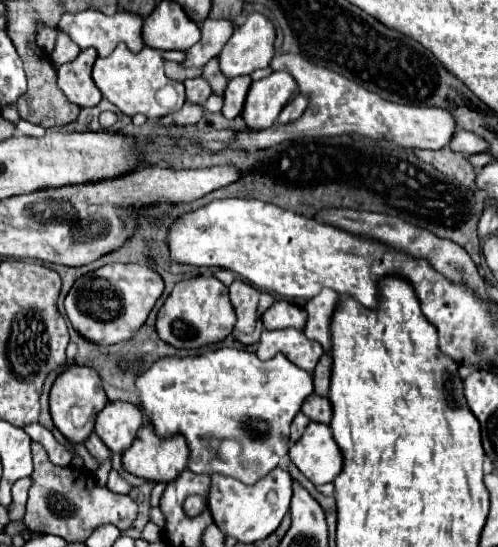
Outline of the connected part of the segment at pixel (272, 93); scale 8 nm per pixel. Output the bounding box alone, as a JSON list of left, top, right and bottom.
[241,72,299,130]

